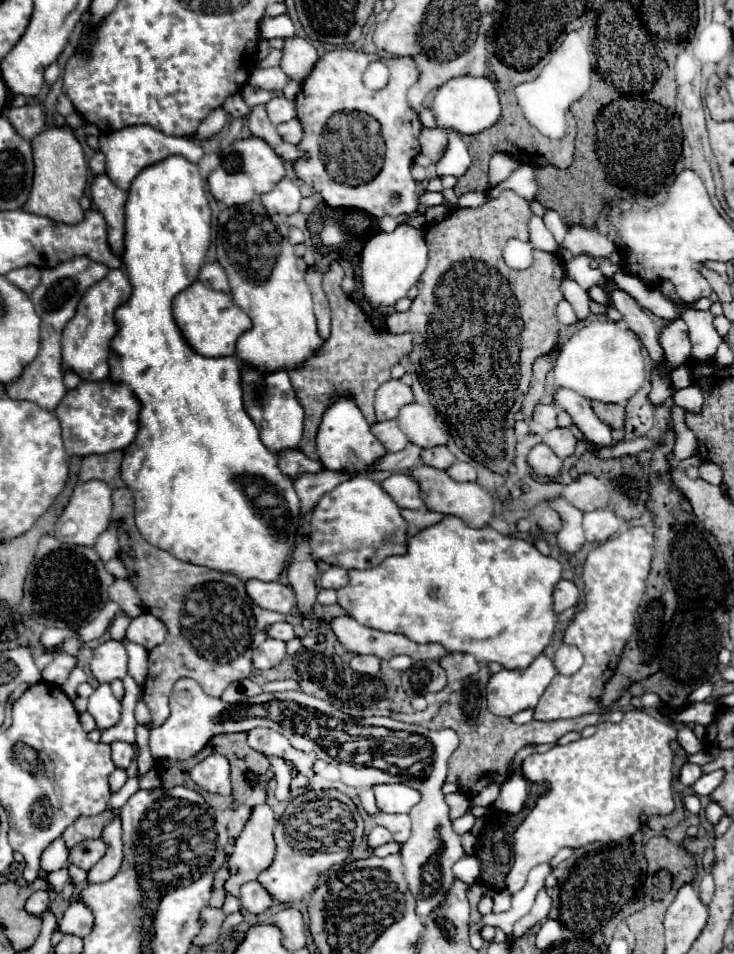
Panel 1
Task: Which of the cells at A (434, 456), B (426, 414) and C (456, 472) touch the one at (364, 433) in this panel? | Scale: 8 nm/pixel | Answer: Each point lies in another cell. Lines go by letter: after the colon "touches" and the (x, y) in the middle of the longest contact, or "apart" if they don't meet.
A: apart
B: apart
C: apart

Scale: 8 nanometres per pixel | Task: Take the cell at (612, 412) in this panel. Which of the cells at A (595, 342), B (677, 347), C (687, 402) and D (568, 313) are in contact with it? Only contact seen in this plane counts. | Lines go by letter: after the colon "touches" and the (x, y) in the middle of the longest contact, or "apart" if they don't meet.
A: touches (607, 402)
B: apart
C: apart
D: apart

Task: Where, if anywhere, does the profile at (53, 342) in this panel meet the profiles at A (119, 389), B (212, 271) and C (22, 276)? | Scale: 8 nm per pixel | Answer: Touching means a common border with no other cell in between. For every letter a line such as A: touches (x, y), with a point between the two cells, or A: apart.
A: touches (61, 400)
B: apart
C: touches (38, 284)

